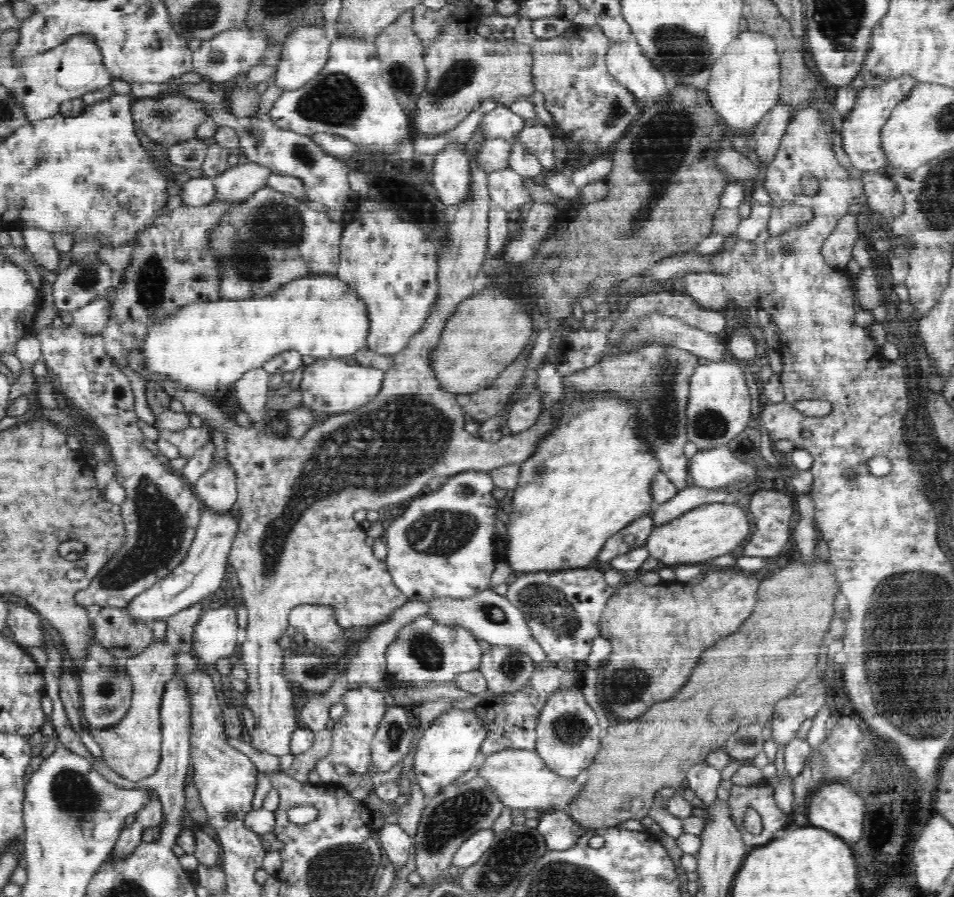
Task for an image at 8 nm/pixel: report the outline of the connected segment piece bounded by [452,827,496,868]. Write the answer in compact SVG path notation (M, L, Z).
M494 827L482 828L478 832L468 836L460 848L455 852L452 865L459 868L468 868L491 848L495 840L496 829Z

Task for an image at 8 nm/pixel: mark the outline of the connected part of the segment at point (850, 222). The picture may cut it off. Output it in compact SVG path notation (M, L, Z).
M849 212L839 220L836 230L825 240L820 252L832 266L846 265L853 257L852 249L858 234L858 216Z

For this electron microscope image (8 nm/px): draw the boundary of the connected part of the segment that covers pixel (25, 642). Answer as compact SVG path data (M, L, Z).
M8 602L7 620L9 626L8 631L12 631L16 640L24 647L40 646L41 635L40 626L41 616L32 608L24 608L20 604Z

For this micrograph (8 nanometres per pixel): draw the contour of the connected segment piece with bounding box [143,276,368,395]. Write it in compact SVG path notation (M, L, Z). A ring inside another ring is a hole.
M335 276L302 277L285 284L279 291L268 296L248 297L246 300L222 298L216 300L216 302L192 304L186 306L178 316L174 316L174 318L170 318L170 320L166 320L165 322L166 324L157 325L148 336L146 351L143 353L146 358L147 369L150 372L166 376L164 385L167 387L172 381L176 381L182 383L186 387L190 387L192 390L198 390L201 395L209 391L216 391L217 389L220 392L229 390L234 382L246 372L262 367L266 363L266 360L270 360L272 356L290 349L296 350L302 355L314 357L315 359L345 358L351 360L357 351L364 348L364 340L366 340L366 334L368 334L368 318L362 301L347 284L341 283Z

